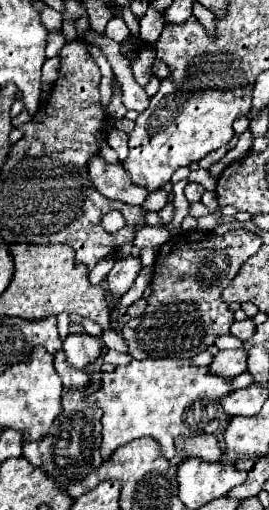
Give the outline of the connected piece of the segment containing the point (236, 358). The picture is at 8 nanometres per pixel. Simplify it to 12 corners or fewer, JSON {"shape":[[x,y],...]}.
{"shape":[[221,350],[207,368],[229,380],[247,370],[243,350]]}

